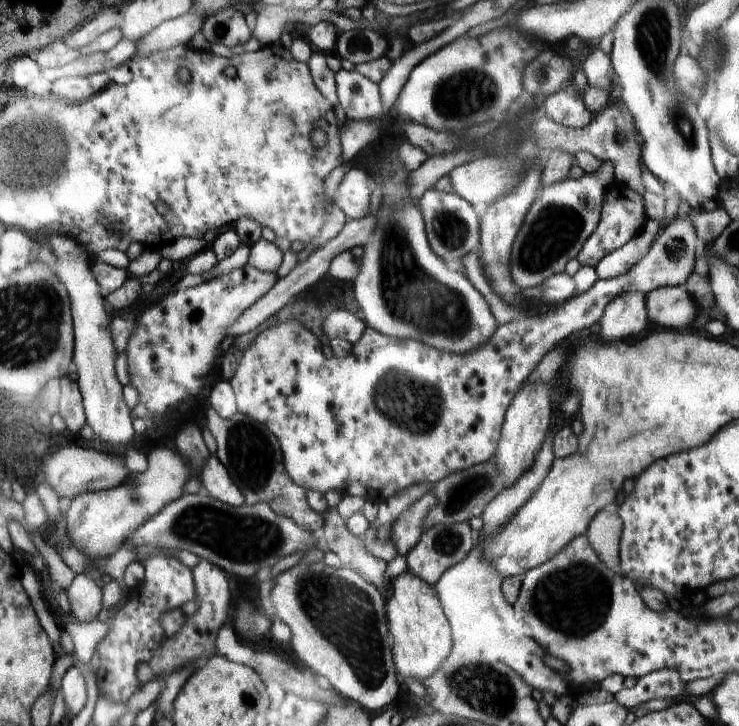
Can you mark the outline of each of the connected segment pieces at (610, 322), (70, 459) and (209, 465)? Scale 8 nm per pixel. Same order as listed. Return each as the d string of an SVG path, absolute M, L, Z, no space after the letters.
M623 292L616 296L594 329L598 330L596 336L606 342L618 342L646 330L650 322L645 302L646 294L642 292Z
M70 446L70 448L60 448L48 456L41 468L46 476L46 482L60 497L73 499L86 491L103 491L122 485L130 474L128 466L124 464L124 458L114 458L114 454L108 456L107 453L94 449Z
M215 455L206 460L199 476L203 491L212 498L235 507L245 503L244 495L232 482L229 472Z

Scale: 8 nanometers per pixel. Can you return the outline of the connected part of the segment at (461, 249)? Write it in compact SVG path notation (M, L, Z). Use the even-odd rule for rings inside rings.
M428 189L419 200L420 212L424 216L424 230L427 232L428 246L440 260L450 262L462 262L462 258L480 248L480 222L475 209L467 200L454 193Z

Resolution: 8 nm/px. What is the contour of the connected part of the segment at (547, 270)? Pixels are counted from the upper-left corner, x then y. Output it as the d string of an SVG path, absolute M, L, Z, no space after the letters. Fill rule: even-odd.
M606 160L602 161L596 174L583 173L580 180L568 177L562 182L543 186L535 204L528 211L512 247L511 259L508 260L510 276L522 290L544 284L550 276L564 273L566 264L577 258L600 222L604 192L610 183L614 183L614 173L614 164Z

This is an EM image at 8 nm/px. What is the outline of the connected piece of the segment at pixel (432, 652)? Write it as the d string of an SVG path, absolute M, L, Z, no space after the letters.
M404 572L389 583L388 620L395 637L396 670L405 678L422 681L432 676L451 656L454 647L451 623L443 611L436 590L425 580Z

